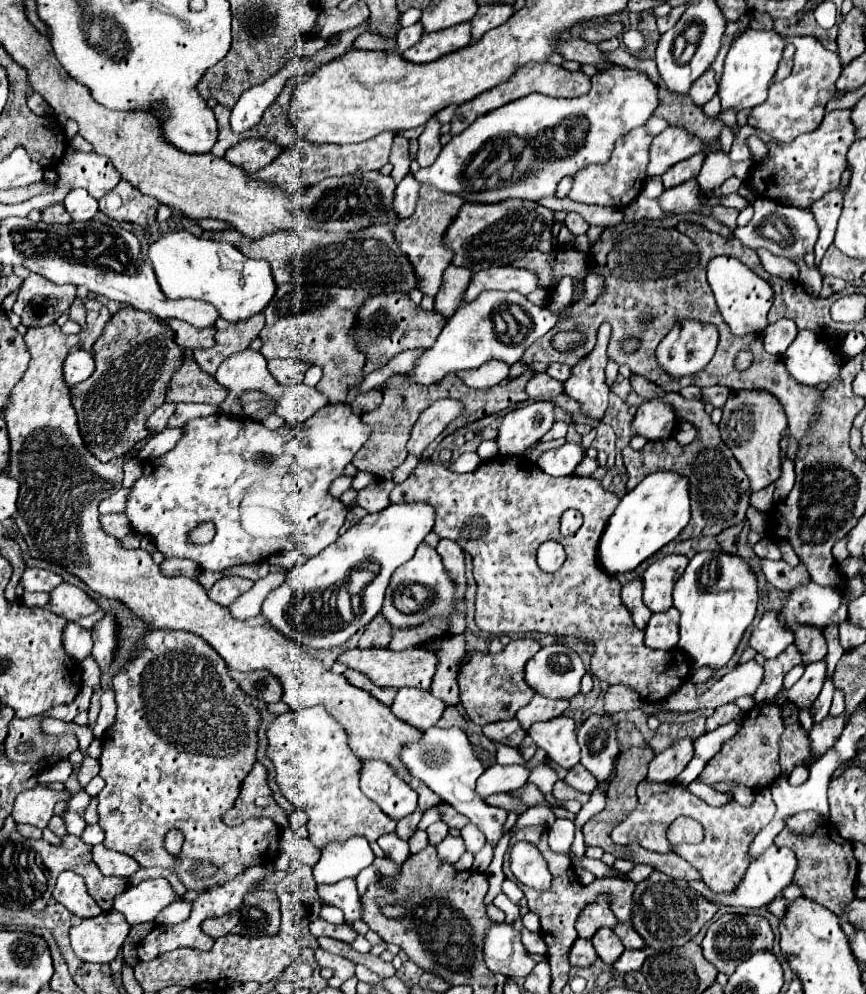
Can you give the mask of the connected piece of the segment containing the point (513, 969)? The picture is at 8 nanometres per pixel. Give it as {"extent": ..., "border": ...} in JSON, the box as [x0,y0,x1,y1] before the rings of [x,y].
{"extent":[484,922,536,978],"border":[[[505,922],[496,923],[496,926],[488,930],[484,960],[490,970],[512,978],[526,976],[536,966],[536,962],[528,958],[521,934]]]}

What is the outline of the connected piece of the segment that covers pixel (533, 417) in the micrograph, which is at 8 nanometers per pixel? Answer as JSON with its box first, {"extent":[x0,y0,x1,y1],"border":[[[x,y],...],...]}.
{"extent":[498,402,554,454],"border":[[[530,402],[508,412],[498,428],[500,454],[522,454],[554,424],[554,402]]]}

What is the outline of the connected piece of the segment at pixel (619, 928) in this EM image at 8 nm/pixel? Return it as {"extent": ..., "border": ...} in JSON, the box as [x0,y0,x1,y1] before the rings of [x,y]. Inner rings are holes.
{"extent":[612,924,646,948],"border":[[[616,924],[612,930],[616,932],[616,936],[622,940],[622,944],[626,948],[644,948],[646,946],[644,940],[640,938],[640,934],[636,934],[632,924]]]}

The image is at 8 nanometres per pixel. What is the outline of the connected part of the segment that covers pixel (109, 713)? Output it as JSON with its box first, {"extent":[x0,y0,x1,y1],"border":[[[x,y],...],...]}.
{"extent":[94,690,116,738],"border":[[[106,690],[100,698],[102,702],[102,710],[100,710],[100,716],[98,716],[98,722],[94,726],[94,734],[100,738],[104,734],[106,728],[110,728],[114,724],[114,718],[116,718],[116,702],[114,702],[114,692],[112,690]]]}

